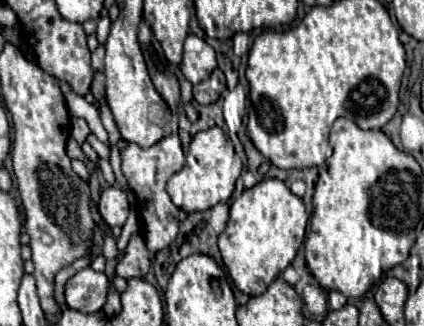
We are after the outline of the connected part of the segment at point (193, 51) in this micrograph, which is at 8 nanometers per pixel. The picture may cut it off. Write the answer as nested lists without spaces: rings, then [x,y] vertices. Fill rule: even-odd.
[[[188,34],[184,42],[184,58],[180,64],[180,70],[186,76],[186,80],[190,80],[192,84],[198,84],[206,80],[214,68],[216,68],[214,50],[202,38]]]

